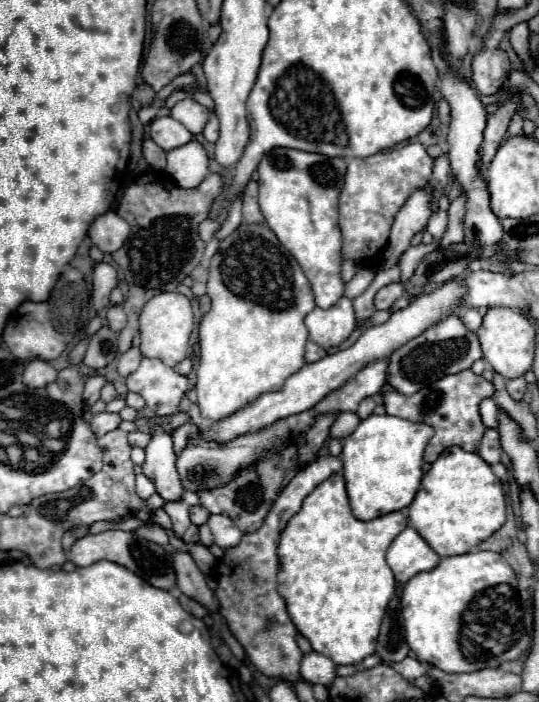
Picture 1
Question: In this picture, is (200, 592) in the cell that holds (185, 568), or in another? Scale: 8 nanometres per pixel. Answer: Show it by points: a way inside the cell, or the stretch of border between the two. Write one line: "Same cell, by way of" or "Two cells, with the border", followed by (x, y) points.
Same cell, by way of (195, 574)

